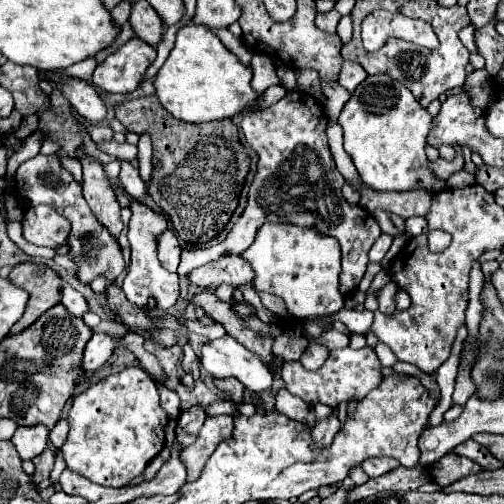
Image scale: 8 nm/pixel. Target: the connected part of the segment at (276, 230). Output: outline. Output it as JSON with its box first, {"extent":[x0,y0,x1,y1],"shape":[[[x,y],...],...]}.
{"extent":[242,225,344,317],"shape":[[[264,225],[256,241],[242,253],[256,271],[254,289],[280,295],[292,317],[332,315],[344,307],[344,295],[338,291],[340,245],[336,239],[296,225]]]}

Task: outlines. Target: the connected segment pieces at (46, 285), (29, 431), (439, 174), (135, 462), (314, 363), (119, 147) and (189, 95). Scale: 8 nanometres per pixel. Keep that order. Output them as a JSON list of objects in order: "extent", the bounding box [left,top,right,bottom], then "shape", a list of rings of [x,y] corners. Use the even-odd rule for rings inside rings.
[{"extent":[10,261,62,335],"shape":[[[24,261],[16,265],[10,273],[10,281],[30,293],[26,311],[22,319],[12,327],[12,335],[30,327],[44,311],[60,303],[62,279],[50,265],[42,261]]]},{"extent":[10,425,48,461],"shape":[[[44,425],[18,427],[10,439],[22,461],[34,459],[48,447],[48,429]]]},{"extent":[428,153,464,179],"shape":[[[456,153],[456,157],[452,161],[446,161],[442,157],[438,157],[436,161],[428,161],[428,167],[432,167],[432,175],[436,175],[436,179],[448,179],[454,171],[464,167],[464,155]]]},{"extent":[62,367,168,487],"shape":[[[126,367],[116,375],[108,375],[106,379],[90,385],[86,391],[78,393],[72,399],[72,407],[66,417],[70,431],[64,441],[62,453],[66,467],[84,475],[92,483],[104,487],[124,487],[130,479],[142,475],[146,465],[164,449],[164,427],[168,425],[168,415],[160,407],[158,385],[142,367]]]},{"extent":[300,343,328,371],"shape":[[[312,343],[306,347],[306,351],[302,353],[300,357],[300,365],[308,371],[316,371],[324,365],[324,361],[328,359],[328,349],[324,345],[318,345],[318,343]]]},{"extent":[96,139,136,161],"shape":[[[114,139],[110,141],[100,141],[96,143],[96,147],[108,155],[114,155],[118,161],[130,161],[136,159],[136,147],[128,145],[128,143],[116,143]]]},{"extent":[156,23,260,123],"shape":[[[196,23],[184,25],[176,35],[176,45],[170,57],[156,75],[156,95],[162,107],[180,121],[204,123],[218,119],[232,119],[246,109],[258,111],[260,95],[252,89],[252,67],[244,67],[220,39]]]}]

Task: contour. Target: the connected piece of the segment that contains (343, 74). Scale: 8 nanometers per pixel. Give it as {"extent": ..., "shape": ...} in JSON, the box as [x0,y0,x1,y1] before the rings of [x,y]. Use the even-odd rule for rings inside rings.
{"extent":[338,61,366,91],"shape":[[[344,61],[342,63],[342,69],[340,69],[340,75],[338,75],[338,81],[340,81],[340,85],[346,89],[346,91],[354,91],[364,79],[366,79],[366,71],[358,65],[358,63],[354,63],[354,61]]]}

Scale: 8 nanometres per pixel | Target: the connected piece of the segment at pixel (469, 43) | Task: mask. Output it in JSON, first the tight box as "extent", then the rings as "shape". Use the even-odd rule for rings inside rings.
{"extent":[459,24,477,53],"shape":[[[469,24],[459,32],[459,38],[463,45],[472,53],[477,53],[476,44],[474,43],[475,28]]]}

